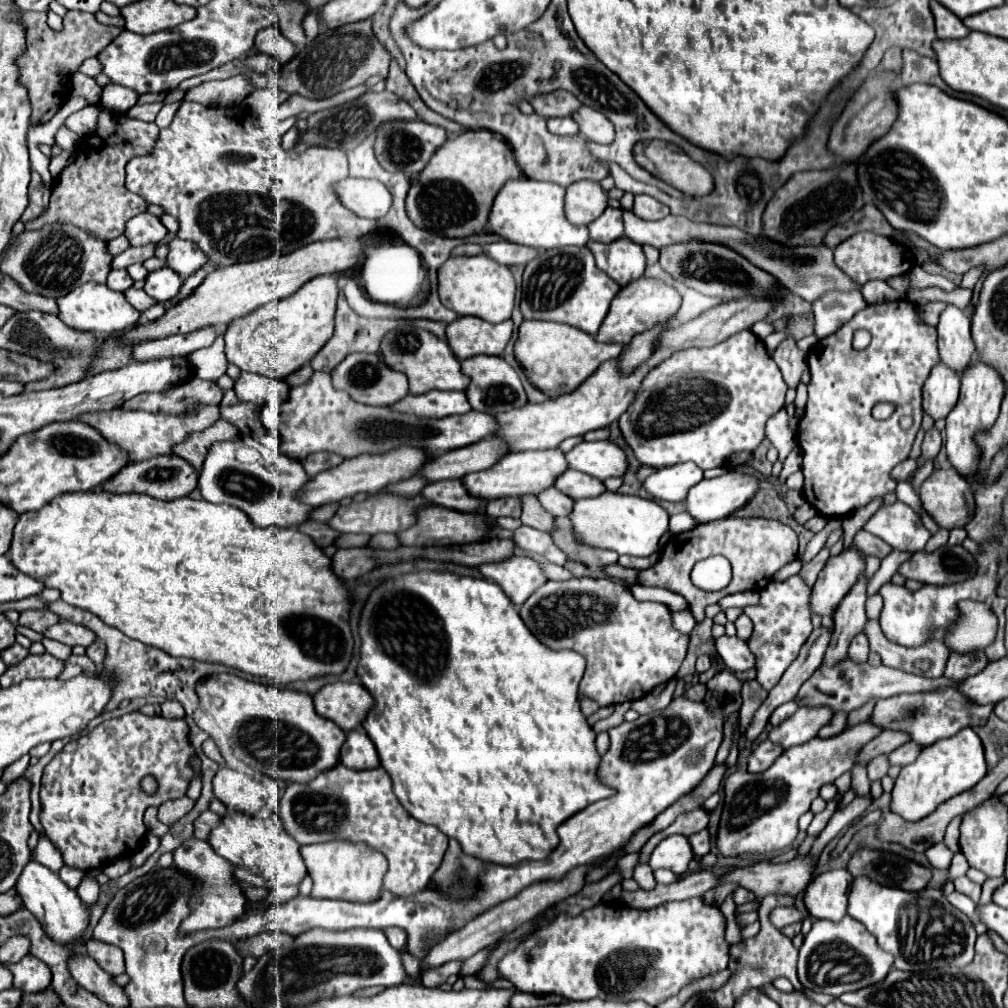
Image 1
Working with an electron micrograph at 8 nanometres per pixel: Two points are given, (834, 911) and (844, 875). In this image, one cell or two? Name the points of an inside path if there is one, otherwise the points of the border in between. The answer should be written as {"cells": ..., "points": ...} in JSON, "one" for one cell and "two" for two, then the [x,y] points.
{"cells":"one","points":[[836,903]]}

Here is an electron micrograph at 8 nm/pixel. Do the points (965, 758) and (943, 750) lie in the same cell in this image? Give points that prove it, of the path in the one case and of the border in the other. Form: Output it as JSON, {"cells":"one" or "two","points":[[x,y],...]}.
{"cells":"one","points":[[953,753]]}

